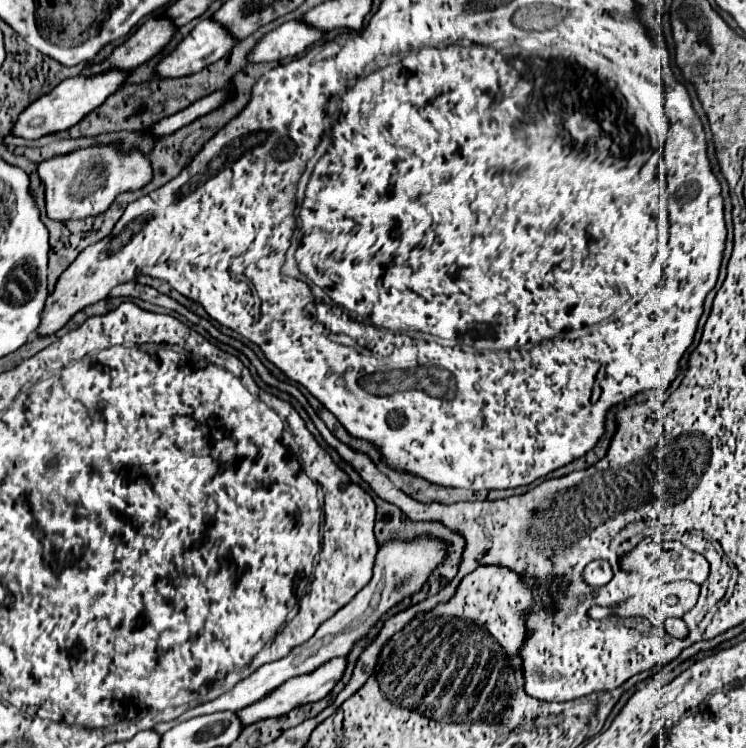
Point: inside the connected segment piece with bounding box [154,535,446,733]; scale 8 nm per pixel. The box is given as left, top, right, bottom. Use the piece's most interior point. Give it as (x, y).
(402, 568)

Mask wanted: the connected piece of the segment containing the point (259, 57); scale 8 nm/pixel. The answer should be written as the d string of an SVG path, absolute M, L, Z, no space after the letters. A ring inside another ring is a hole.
M286 21L278 29L262 37L262 41L254 47L254 53L250 53L250 61L280 61L286 57L302 55L310 45L320 41L324 35L326 33L322 33L322 29L314 29L304 21Z

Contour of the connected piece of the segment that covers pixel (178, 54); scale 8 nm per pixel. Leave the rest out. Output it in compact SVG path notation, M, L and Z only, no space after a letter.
M210 17L200 21L194 31L158 63L156 73L160 77L184 77L216 63L238 43L228 31L230 29L224 29Z

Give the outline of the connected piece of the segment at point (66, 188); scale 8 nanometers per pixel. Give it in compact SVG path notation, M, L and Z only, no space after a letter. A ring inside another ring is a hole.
M98 143L98 145L86 147L86 149L76 149L72 153L56 155L52 159L46 159L38 165L38 175L46 183L46 211L48 211L48 217L56 219L56 221L96 217L96 215L104 213L120 193L140 191L154 177L150 159L138 147L132 147L130 151L120 153L118 145L114 145L114 143Z

